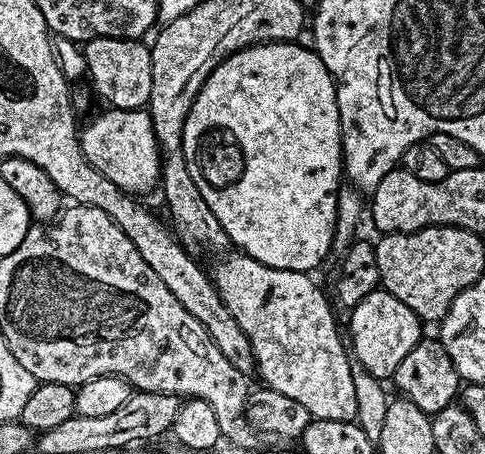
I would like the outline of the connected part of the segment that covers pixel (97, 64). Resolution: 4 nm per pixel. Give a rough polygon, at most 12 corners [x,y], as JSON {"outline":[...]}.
{"outline":[[146,42],[82,44],[86,78],[108,108],[144,110],[152,92]]}

